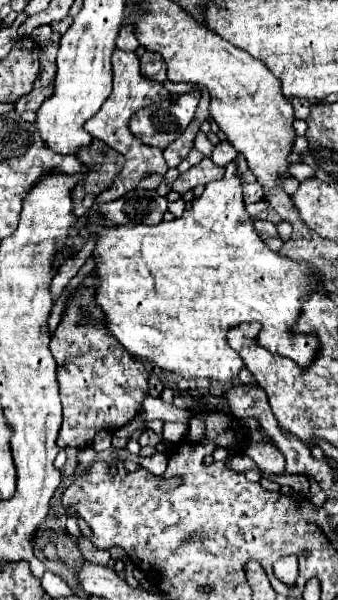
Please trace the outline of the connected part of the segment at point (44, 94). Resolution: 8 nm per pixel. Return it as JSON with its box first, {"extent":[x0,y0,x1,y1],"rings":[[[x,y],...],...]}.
{"extent":[16,86,52,114],"rings":[[[46,86],[46,88],[34,88],[26,98],[20,98],[18,102],[16,102],[16,112],[20,114],[20,112],[24,112],[24,110],[32,110],[32,112],[36,112],[38,108],[40,108],[40,104],[46,100],[46,98],[50,98],[52,96],[52,86]]]}

